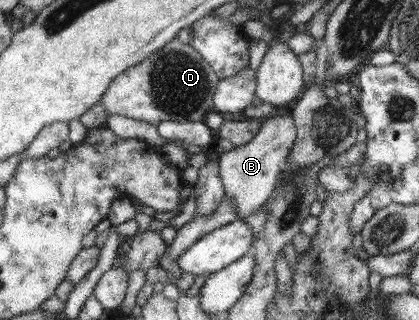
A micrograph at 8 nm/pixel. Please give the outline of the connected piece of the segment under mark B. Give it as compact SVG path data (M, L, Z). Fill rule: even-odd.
M271 115L261 122L261 129L254 139L231 151L220 151L219 177L223 181L225 193L231 199L241 220L255 213L276 190L282 167L288 159L296 139L295 125L290 115Z

